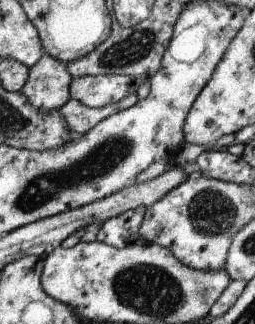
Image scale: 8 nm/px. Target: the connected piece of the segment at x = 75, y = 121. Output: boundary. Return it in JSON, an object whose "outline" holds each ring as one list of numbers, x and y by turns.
{"outline":[[136,93,128,95,123,101,112,103,112,105,103,108,93,108,77,99,70,98,70,101,62,107,61,112,64,123,68,125,68,131,84,136,96,128,96,125,101,121,108,119,119,111,130,108,138,102]]}

